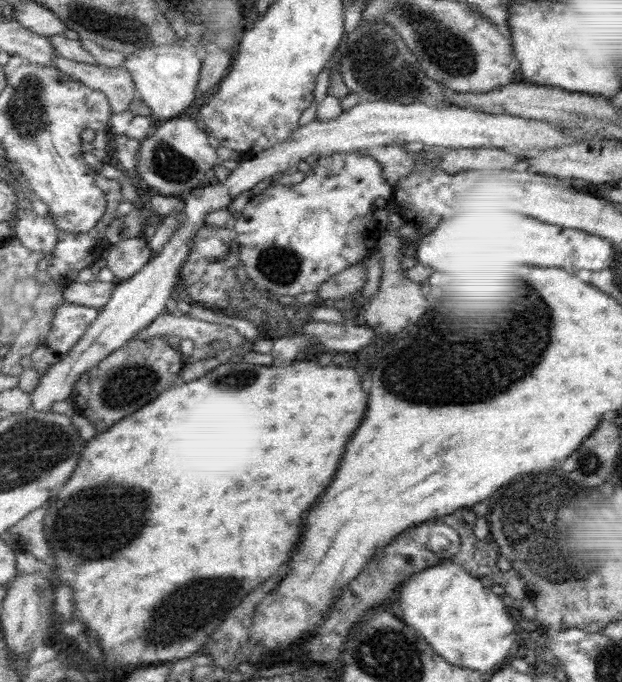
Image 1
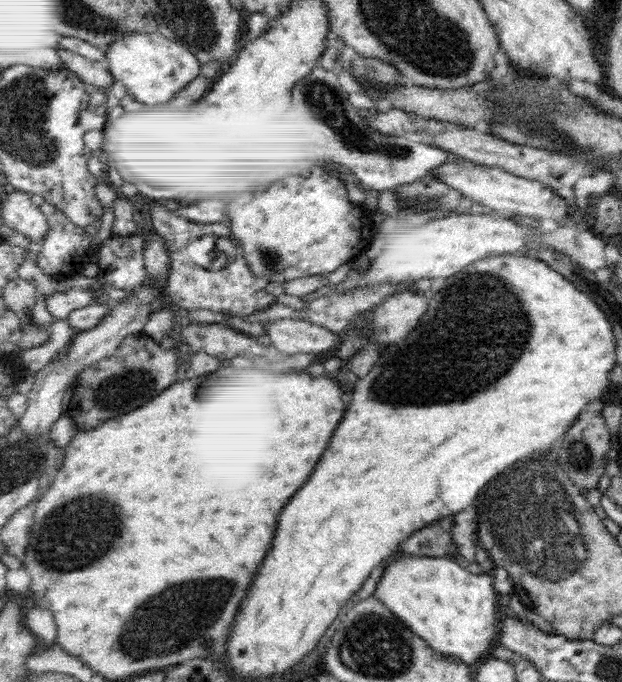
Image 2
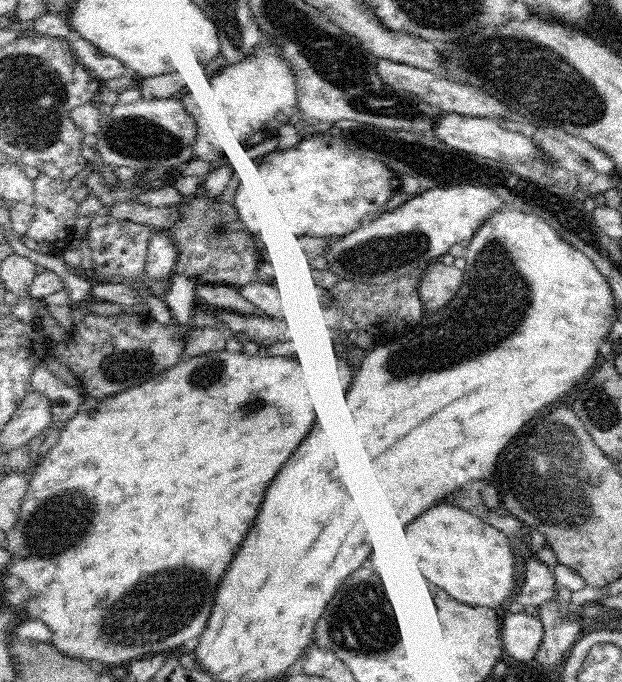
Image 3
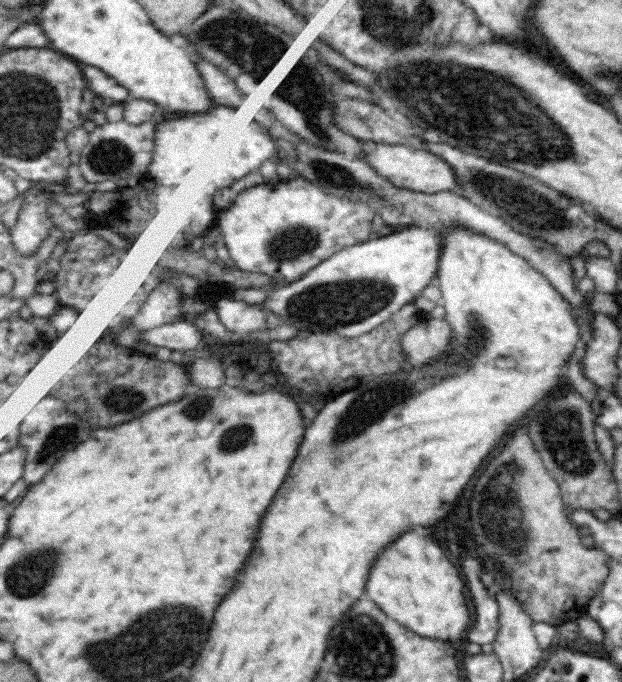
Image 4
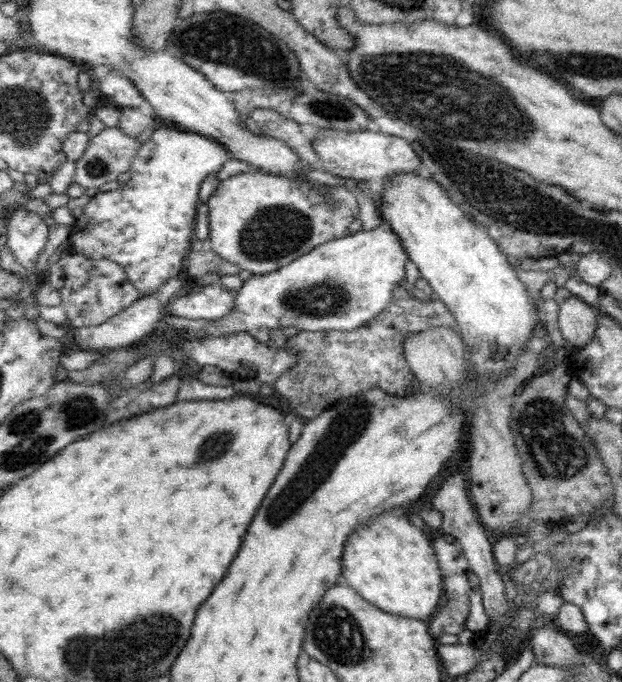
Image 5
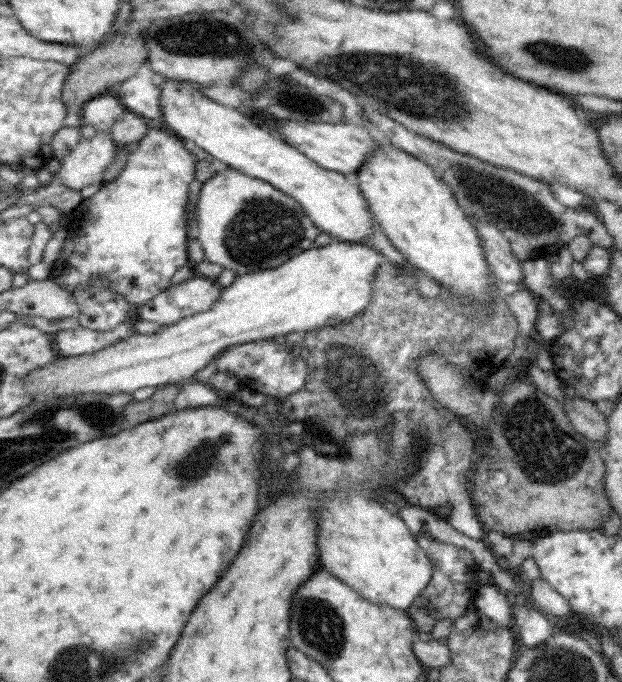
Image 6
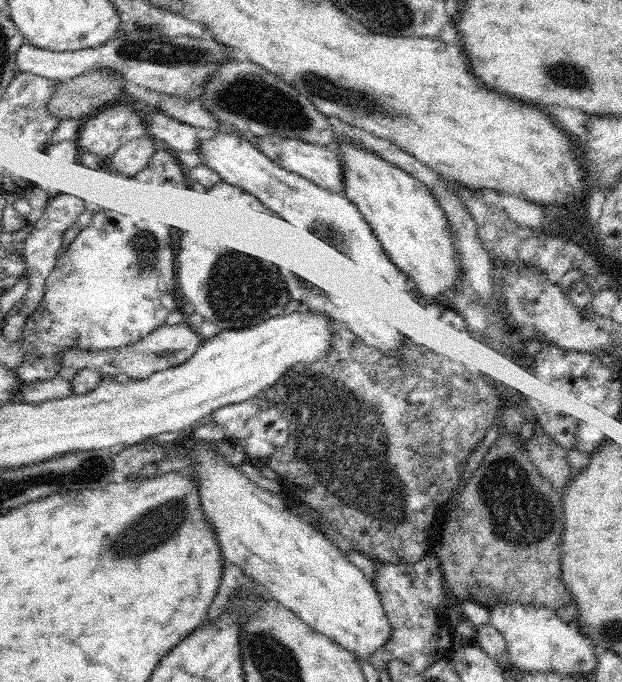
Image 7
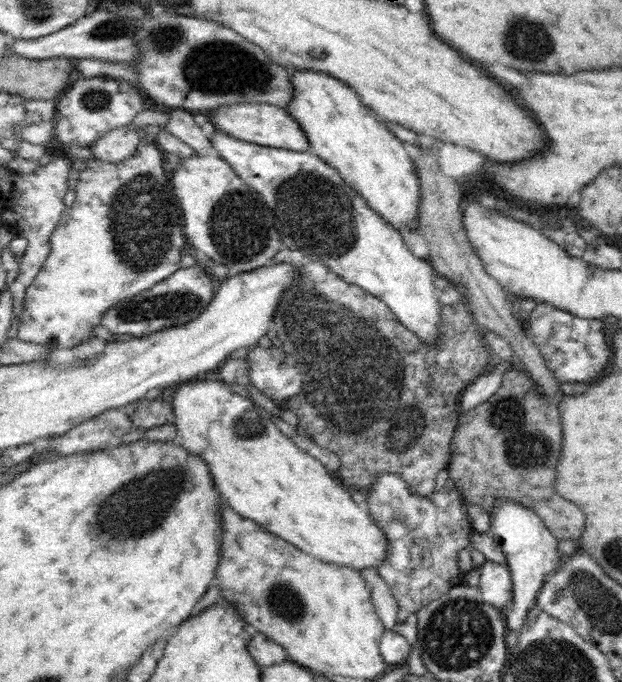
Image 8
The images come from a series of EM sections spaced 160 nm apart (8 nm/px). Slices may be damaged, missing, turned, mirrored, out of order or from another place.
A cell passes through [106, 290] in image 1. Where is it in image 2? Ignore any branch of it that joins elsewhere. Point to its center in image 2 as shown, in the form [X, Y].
[72, 299]

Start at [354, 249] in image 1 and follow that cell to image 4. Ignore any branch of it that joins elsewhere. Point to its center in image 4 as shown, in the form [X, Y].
[287, 228]

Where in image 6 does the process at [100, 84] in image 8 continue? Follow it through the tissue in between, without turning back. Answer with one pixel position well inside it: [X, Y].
[103, 112]

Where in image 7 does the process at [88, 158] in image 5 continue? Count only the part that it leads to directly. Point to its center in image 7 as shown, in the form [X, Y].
[42, 248]

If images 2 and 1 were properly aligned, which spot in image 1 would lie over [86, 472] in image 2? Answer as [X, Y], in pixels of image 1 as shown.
[86, 472]

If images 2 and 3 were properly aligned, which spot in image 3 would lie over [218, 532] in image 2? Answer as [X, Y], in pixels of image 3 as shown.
[217, 511]

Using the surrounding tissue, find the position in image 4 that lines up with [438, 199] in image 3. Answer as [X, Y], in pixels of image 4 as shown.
[414, 244]

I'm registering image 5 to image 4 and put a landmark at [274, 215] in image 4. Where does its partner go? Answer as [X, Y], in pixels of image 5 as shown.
[265, 208]

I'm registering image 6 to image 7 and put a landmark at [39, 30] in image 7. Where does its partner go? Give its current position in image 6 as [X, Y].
[23, 15]

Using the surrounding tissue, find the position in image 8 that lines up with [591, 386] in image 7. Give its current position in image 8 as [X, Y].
[595, 337]

